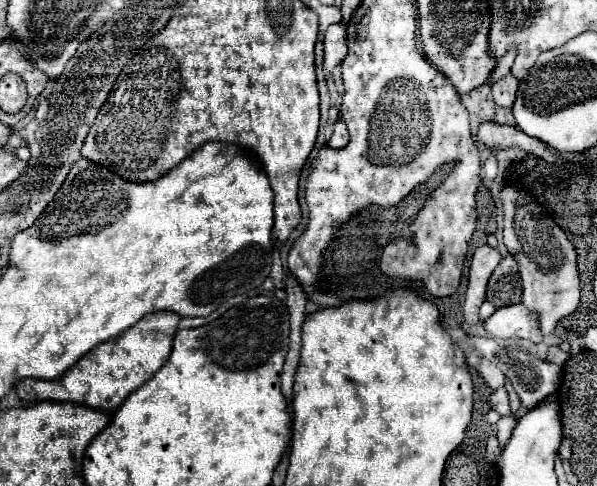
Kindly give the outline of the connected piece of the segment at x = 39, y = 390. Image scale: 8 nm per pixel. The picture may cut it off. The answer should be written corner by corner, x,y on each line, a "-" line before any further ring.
174,312
146,314
130,330
122,332
112,340
102,342
100,346
84,354
60,380
44,382
24,378
16,384
16,394
24,402
42,402
42,400
78,402
96,410
114,412
134,390
138,390
164,366
172,350
172,340
178,330
178,322
180,316

